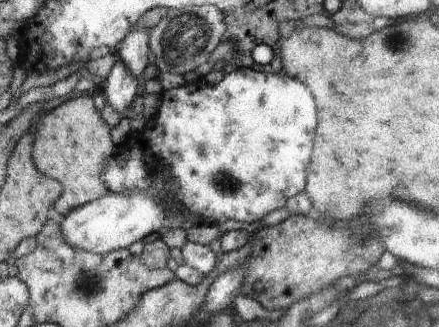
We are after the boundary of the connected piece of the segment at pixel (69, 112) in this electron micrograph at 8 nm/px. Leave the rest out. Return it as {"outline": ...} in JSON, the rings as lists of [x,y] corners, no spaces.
{"outline":[[[73,94],[68,101],[50,111],[39,122],[38,149],[34,157],[36,165],[42,174],[65,186],[65,195],[55,205],[55,214],[60,218],[70,216],[76,209],[111,195],[103,176],[110,161],[120,155],[120,149],[114,147],[113,129],[106,124],[94,97]]]}

